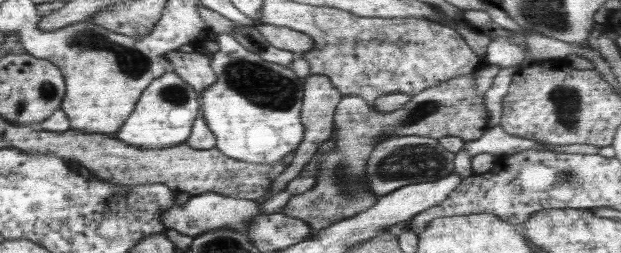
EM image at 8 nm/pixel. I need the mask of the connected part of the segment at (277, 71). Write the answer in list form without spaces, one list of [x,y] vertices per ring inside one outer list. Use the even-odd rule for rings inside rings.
[[[216,33],[214,40],[220,49],[210,56],[210,64],[218,80],[199,93],[198,107],[216,135],[215,147],[230,158],[260,164],[278,162],[296,151],[305,132],[300,120],[305,77],[248,52],[230,33]]]

